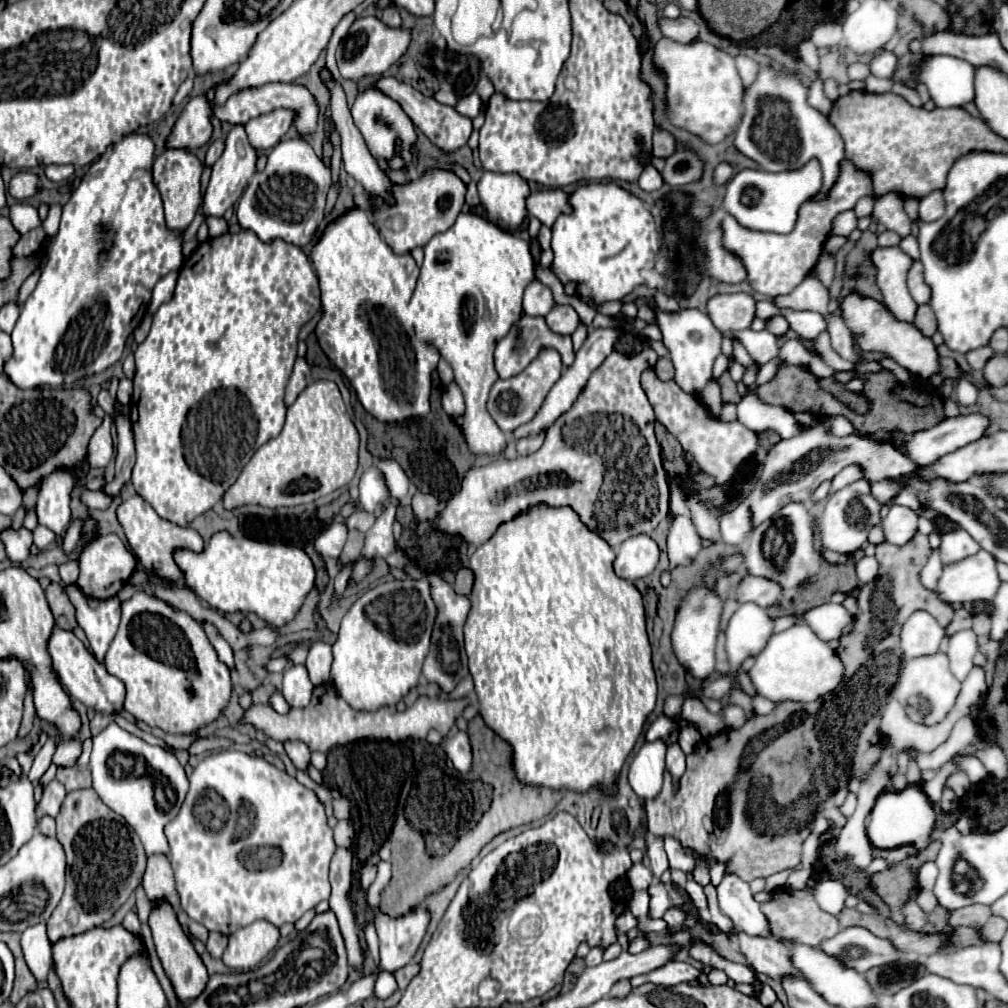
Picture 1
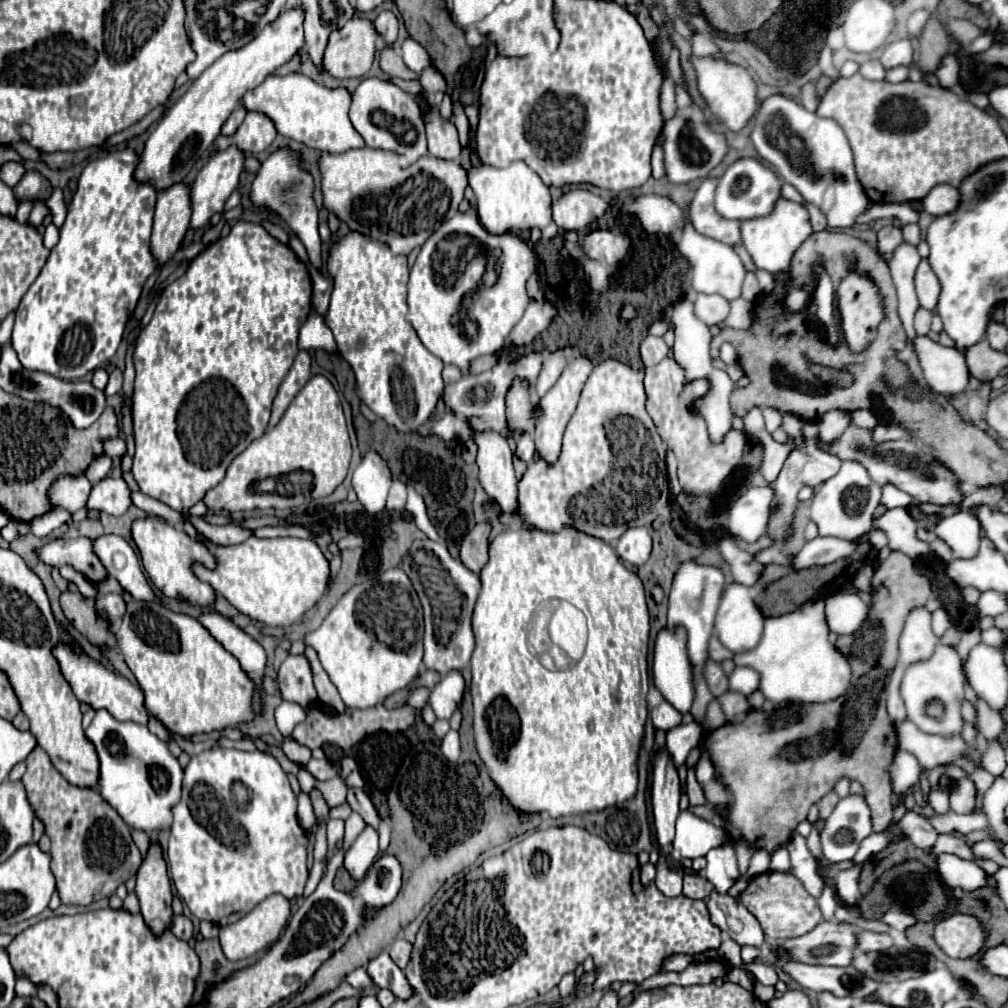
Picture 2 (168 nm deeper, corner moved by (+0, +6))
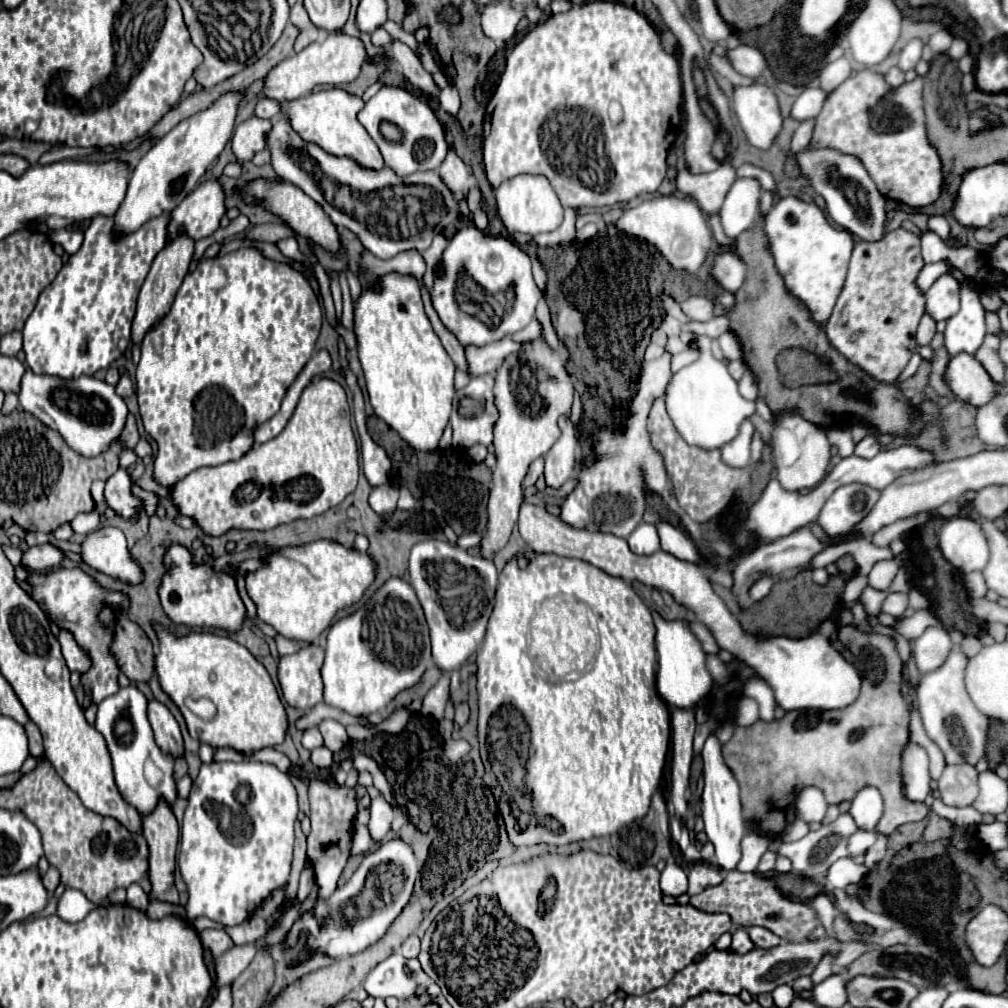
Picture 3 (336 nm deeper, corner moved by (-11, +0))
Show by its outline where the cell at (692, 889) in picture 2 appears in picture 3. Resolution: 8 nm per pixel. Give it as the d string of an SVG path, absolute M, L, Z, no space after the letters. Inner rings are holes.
M730 871L724 875L722 885L718 887L706 887L702 893L692 895L690 903L708 913L728 913L736 925L748 927L748 925L760 925L776 933L784 941L804 941L812 935L812 931L818 925L816 911L808 903L792 901L780 889L776 887L774 879L758 877L754 873L740 873Z

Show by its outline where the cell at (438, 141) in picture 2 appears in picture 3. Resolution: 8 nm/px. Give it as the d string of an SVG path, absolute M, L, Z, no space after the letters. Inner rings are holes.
M452 149L448 151L446 159L442 161L438 173L440 173L442 181L456 193L456 197L468 193L468 183L470 183L468 165Z

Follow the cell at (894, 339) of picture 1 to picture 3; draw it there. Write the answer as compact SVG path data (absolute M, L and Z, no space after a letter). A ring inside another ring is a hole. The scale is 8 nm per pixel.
M968 353L950 357L944 371L944 381L960 401L974 407L986 405L996 395L996 383L988 377L976 357Z

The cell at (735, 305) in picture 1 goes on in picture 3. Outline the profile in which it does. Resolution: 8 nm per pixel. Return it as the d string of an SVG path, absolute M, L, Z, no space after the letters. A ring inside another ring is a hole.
M688 297L684 303L680 303L684 315L688 315L694 321L710 321L714 319L714 301L708 297Z

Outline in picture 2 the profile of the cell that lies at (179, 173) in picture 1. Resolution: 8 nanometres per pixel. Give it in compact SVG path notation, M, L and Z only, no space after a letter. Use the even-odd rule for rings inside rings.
M173 185L157 191L157 209L151 235L151 253L157 265L165 265L181 247L189 229L189 187Z

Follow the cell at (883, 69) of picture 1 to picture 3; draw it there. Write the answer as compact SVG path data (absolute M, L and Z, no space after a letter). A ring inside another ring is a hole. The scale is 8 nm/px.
M912 39L912 41L902 49L898 67L900 67L902 71L910 71L910 69L914 69L916 63L920 61L920 57L922 57L922 47L924 47L924 43L922 43L920 39Z

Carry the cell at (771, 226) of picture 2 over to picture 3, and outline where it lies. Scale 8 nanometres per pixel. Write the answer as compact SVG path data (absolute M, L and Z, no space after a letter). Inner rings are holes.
M782 197L772 205L764 221L764 233L768 237L768 247L776 261L776 269L784 275L790 293L808 305L814 313L814 321L824 325L836 303L836 287L844 285L844 277L848 273L848 235L834 231L814 203L806 203L796 197Z

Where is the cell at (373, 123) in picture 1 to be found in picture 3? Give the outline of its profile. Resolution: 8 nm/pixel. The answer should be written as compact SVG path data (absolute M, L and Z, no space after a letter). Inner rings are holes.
M382 87L370 101L366 101L364 109L358 113L358 121L364 125L368 135L378 145L378 149L384 157L384 163L388 167L392 167L400 177L412 175L420 169L428 169L428 171L438 169L440 163L444 161L446 153L448 153L448 143L444 139L444 129L442 129L440 121L436 119L436 115L432 113L432 109L426 103L422 103L418 97L410 95L404 89ZM384 121L396 125L398 131L402 133L402 139L398 139L398 141L386 139L380 131L380 125Z

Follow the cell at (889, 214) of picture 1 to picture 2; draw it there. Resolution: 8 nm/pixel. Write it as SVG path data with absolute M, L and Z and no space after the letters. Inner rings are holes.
M903 225L901 231L903 231L903 239L909 245L919 245L919 241L921 241L921 229L919 229L919 225Z

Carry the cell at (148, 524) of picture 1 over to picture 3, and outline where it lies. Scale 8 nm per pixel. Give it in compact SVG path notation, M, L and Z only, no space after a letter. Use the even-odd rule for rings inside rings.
M170 543L164 553L164 575L160 581L160 599L166 615L174 623L192 627L220 627L226 631L238 631L246 607L238 595L236 581L222 569L214 569L208 563L196 563L190 549L180 543Z

